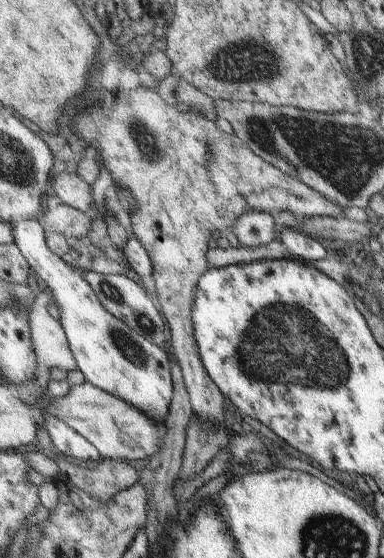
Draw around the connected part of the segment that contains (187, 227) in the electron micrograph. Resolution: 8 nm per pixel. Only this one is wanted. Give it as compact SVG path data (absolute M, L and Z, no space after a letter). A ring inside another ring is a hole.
M142 85L121 88L123 92L105 89L101 95L104 102L95 103L80 112L71 125L79 138L89 144L88 147L94 147L99 159L105 162L105 167L114 179L114 186L131 192L135 197L137 208L130 215L134 232L143 241L154 262L153 287L171 328L172 349L183 367L196 416L200 416L207 424L224 424L222 407L226 397L206 369L193 318L201 277L210 269L207 258L210 249L208 240L216 229L232 229L235 219L251 210L258 209L275 217L280 211L290 211L301 219L340 216L342 208L305 182L270 165L270 162L254 153L236 134L227 134L215 120L208 120L206 115L180 111L178 107L168 103L156 88Z

